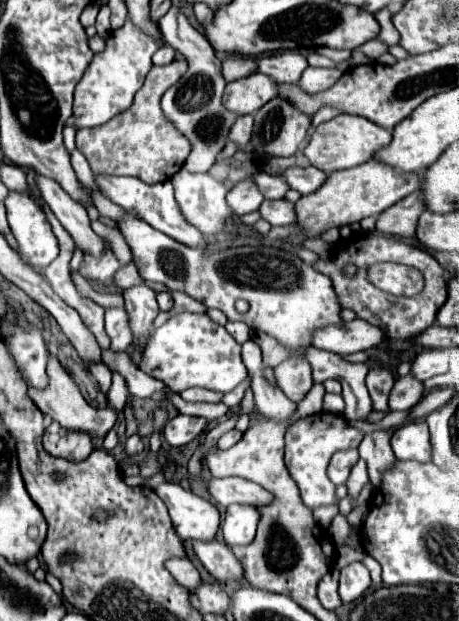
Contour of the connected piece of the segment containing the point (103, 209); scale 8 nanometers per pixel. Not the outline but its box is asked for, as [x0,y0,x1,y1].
[85,188,126,222]

